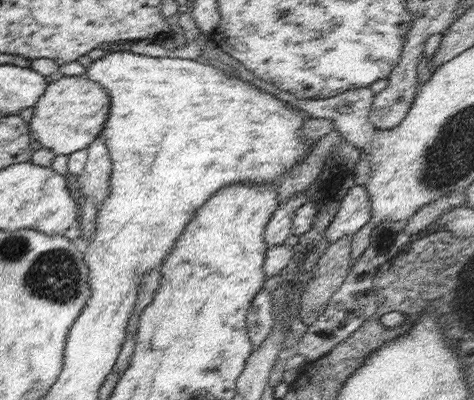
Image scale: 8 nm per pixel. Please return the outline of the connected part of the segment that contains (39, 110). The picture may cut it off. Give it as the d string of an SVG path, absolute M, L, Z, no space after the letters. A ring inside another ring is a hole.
M84 73L78 76L62 76L47 85L46 91L33 107L33 116L29 124L31 135L41 143L41 147L51 149L55 155L70 155L87 148L104 129L110 111L108 92Z

